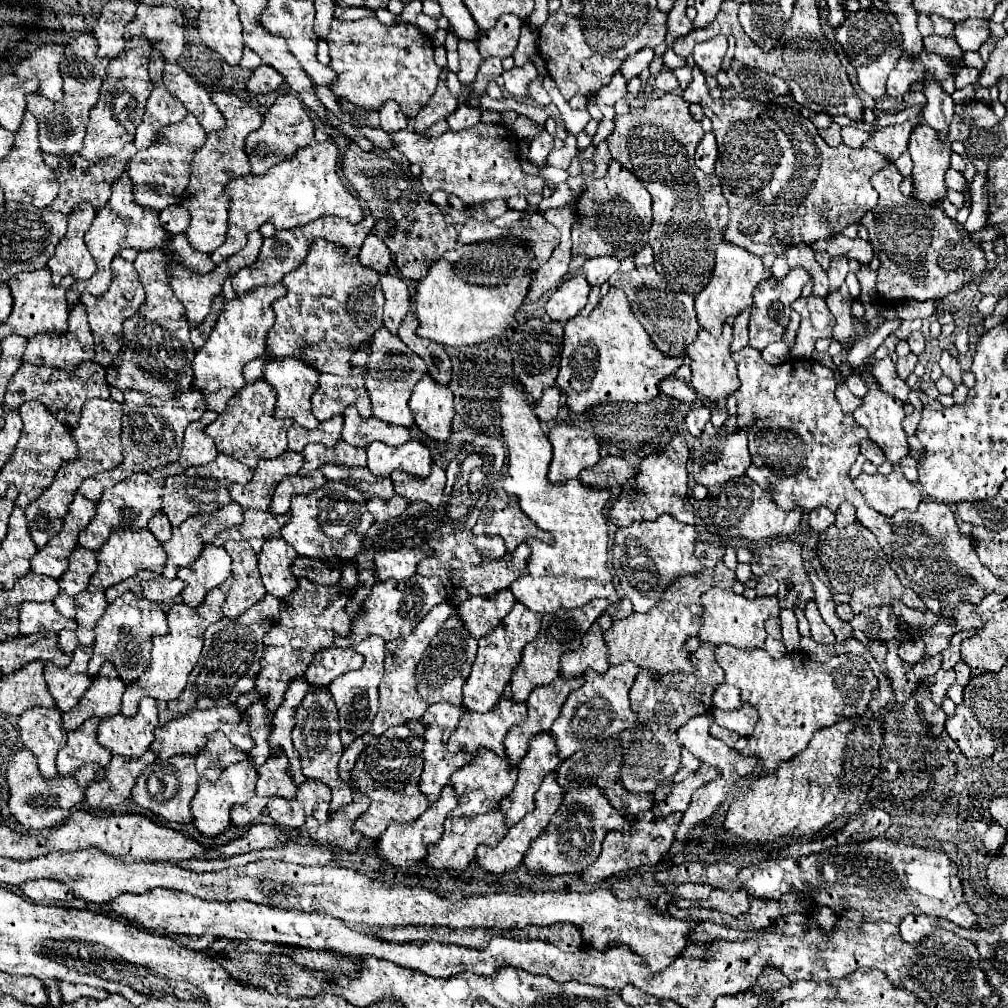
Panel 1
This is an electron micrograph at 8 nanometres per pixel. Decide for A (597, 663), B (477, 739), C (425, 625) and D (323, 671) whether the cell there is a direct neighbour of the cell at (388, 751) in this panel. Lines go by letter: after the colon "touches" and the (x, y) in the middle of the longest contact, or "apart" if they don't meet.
A: apart
B: apart
C: touches (366, 745)
D: apart

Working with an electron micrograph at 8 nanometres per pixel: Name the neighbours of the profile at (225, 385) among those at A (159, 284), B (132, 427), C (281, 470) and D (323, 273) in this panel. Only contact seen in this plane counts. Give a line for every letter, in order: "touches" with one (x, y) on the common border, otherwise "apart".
A: touches (192, 367)
B: touches (203, 394)
C: apart
D: touches (274, 314)

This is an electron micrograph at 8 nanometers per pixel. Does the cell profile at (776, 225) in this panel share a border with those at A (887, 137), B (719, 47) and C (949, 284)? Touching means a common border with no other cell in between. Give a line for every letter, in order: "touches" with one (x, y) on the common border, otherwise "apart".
A: touches (876, 152)
B: touches (699, 70)
C: touches (874, 190)

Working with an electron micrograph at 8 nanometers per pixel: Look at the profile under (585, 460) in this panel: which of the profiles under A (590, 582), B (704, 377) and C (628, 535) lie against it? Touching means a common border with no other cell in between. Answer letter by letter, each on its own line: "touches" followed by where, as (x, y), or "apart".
A: touches (557, 481)
B: apart
C: apart

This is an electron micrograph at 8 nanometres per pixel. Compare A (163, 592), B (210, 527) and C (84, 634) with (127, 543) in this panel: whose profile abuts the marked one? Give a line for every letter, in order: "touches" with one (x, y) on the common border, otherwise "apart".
A: touches (134, 576)
B: touches (165, 553)
C: touches (95, 590)

